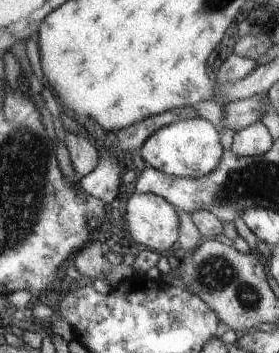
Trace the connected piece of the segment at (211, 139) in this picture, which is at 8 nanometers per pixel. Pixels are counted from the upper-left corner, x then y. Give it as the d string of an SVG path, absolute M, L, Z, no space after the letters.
M181 119L158 129L140 148L140 156L147 168L162 171L173 177L203 177L215 172L224 156L219 131L206 119Z

